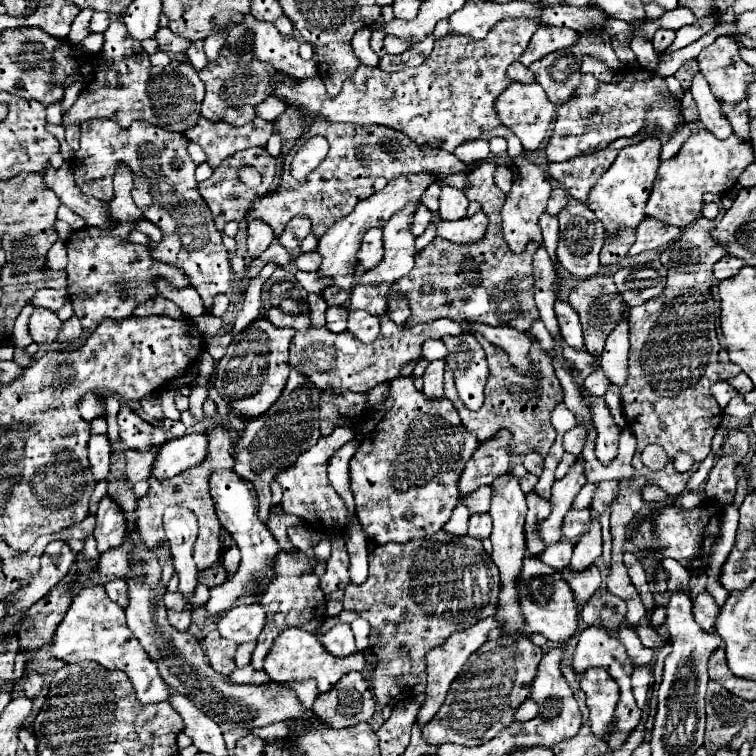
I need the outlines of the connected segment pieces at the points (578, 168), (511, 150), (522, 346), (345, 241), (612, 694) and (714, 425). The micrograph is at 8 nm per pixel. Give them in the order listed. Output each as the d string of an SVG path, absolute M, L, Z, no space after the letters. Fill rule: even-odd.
M619 138L610 143L606 149L582 153L562 163L546 161L546 169L562 189L566 189L574 199L586 203L588 191L596 185L600 175L604 175L604 171L612 165L618 151L632 143L634 139L630 141L628 138Z
M504 19L504 21L500 21L492 27L492 31L486 35L486 39L480 39L480 41L460 37L460 35L436 41L430 57L422 65L412 67L412 69L408 67L408 69L402 69L402 71L386 73L380 67L360 65L352 73L352 77L348 77L344 81L344 87L340 89L340 93L336 97L330 97L326 93L326 87L320 81L320 77L294 79L290 75L276 73L276 83L272 83L272 95L282 99L288 105L304 107L310 113L320 113L322 117L326 117L328 121L334 121L334 123L392 127L392 129L402 131L404 135L408 135L416 143L426 143L426 145L432 145L432 147L440 147L440 149L446 149L450 153L462 141L492 139L492 137L500 135L508 141L508 151L506 153L514 159L514 157L520 157L524 153L524 149L520 145L520 139L516 139L516 135L512 135L512 131L508 131L508 127L504 127L500 123L500 117L496 115L494 101L502 95L504 89L510 87L512 81L508 79L506 69L508 69L510 63L520 59L520 55L528 47L528 41L530 41L530 37L534 35L536 29L538 29L538 23L534 23L532 19Z
M464 323L464 333L480 333L484 335L486 341L502 347L510 355L510 361L518 373L526 375L532 371L528 361L530 351L528 335L522 335L512 327L488 327L484 323Z
M400 175L392 181L388 181L388 185L374 193L372 197L360 201L356 205L356 209L340 219L338 223L334 223L324 235L322 239L318 241L318 247L316 251L320 253L322 257L322 265L320 265L320 271L318 275L322 277L328 277L332 279L332 285L328 285L324 291L322 291L322 297L328 305L344 305L350 297L350 289L356 285L358 279L354 279L356 275L356 253L360 249L360 241L364 237L364 233L370 229L370 227L384 227L388 223L388 219L400 211L400 207L406 207L412 199L420 199L420 195L424 193L424 189L430 185L430 183L440 183L440 179L436 179L436 175Z
M588 669L580 679L580 689L586 693L590 709L590 727L598 739L608 739L614 725L614 711L618 703L618 685L604 669Z
M705 193L703 201L715 202L719 207L718 216L715 219L698 217L682 231L680 239L660 253L660 263L668 269L668 283L662 295L628 309L630 343L644 343L640 355L628 359L628 379L622 387L626 423L638 441L632 465L636 469L636 481L642 479L644 483L658 485L668 495L680 495L688 477L710 453L712 437L722 421L722 409L710 397L710 387L716 381L732 379L742 371L738 365L730 363L728 351L718 341L716 327L720 311L714 291L710 291L714 283L712 265L726 255L724 247L712 239L710 229L714 229L726 209L721 198L712 193ZM650 443L662 445L670 457L670 463L662 471L648 471L640 461L642 449ZM678 451L684 451L694 459L694 465L684 473L676 471L672 465Z

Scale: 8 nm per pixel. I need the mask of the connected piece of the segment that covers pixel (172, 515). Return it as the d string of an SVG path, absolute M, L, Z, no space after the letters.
M168 507L164 511L164 531L172 547L174 567L180 575L178 591L182 595L192 595L198 585L198 569L192 561L192 545L198 537L196 515L184 507Z

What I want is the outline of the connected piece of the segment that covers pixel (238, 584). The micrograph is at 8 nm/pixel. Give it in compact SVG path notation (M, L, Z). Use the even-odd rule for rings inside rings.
M222 469L222 471L212 473L210 491L212 491L216 515L220 519L222 527L234 537L234 541L242 553L238 571L232 577L228 577L222 585L216 585L210 589L210 599L206 603L206 611L208 611L208 615L216 615L220 611L232 609L234 603L238 601L238 597L242 597L242 591L246 591L246 587L250 583L268 583L272 579L280 545L274 539L274 535L270 533L270 529L266 527L266 523L260 523L260 517L256 515L256 491L254 491L252 483L248 483L246 479L240 479L240 475L232 473L232 471Z

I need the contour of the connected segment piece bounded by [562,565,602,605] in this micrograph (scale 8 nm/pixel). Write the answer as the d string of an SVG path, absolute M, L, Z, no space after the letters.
M596 565L588 567L586 571L580 571L580 573L572 573L568 567L562 571L562 577L566 579L566 583L570 585L572 593L574 593L574 599L576 603L584 605L602 585L602 575L600 575L600 569Z

